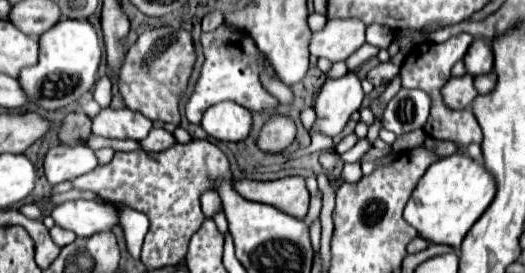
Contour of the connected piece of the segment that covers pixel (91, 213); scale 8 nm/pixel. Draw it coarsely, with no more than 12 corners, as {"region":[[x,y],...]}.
{"region":[[95,200],[53,208],[57,226],[89,238],[113,232],[119,210]]}

